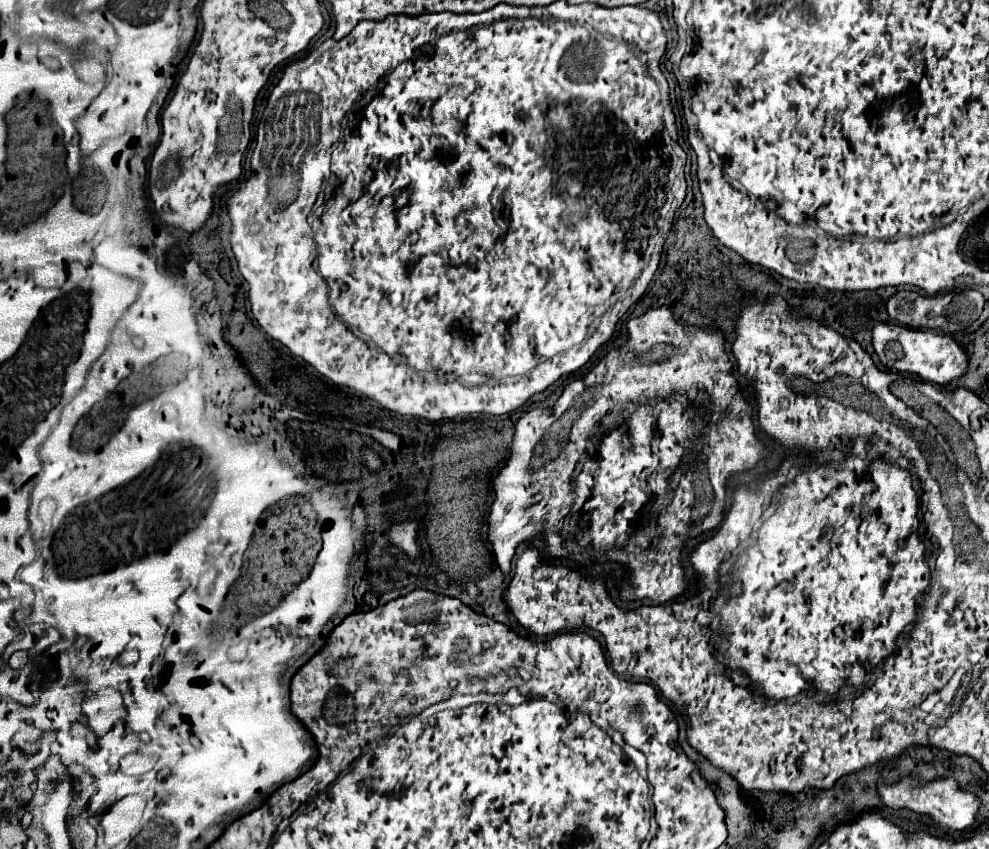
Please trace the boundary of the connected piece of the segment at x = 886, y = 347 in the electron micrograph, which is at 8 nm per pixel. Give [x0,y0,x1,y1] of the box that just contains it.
[873,323,967,385]

